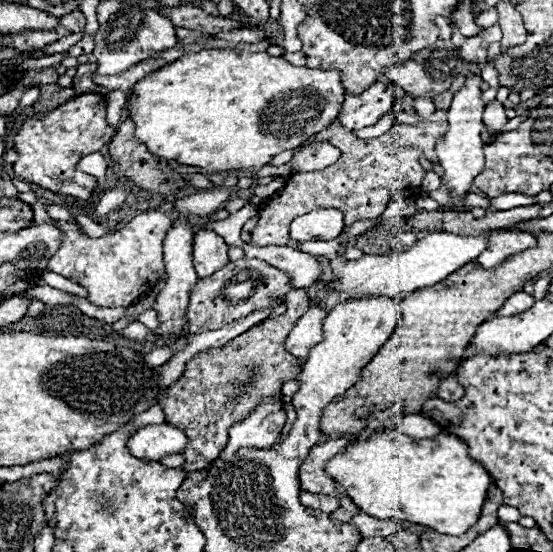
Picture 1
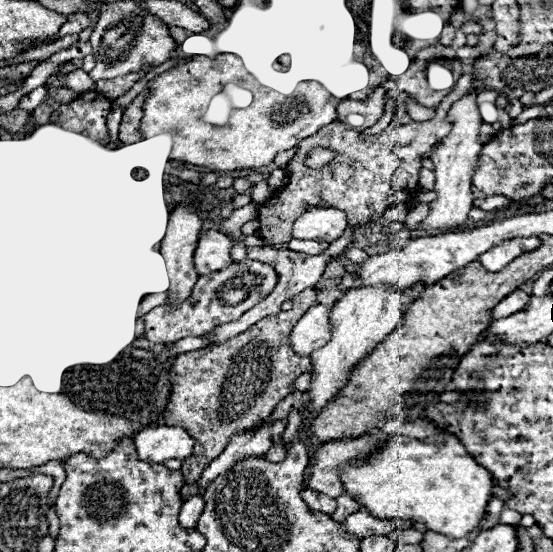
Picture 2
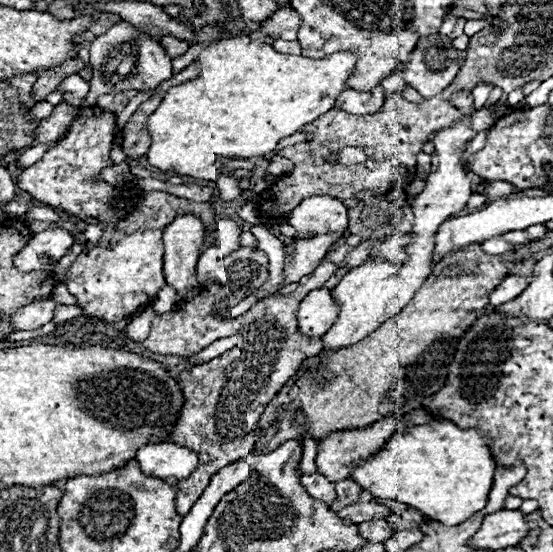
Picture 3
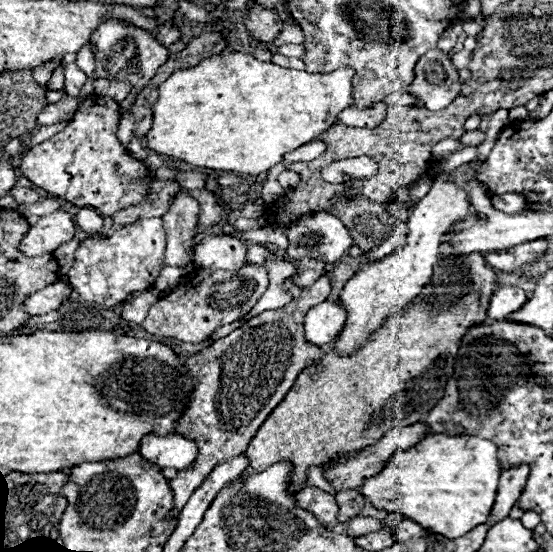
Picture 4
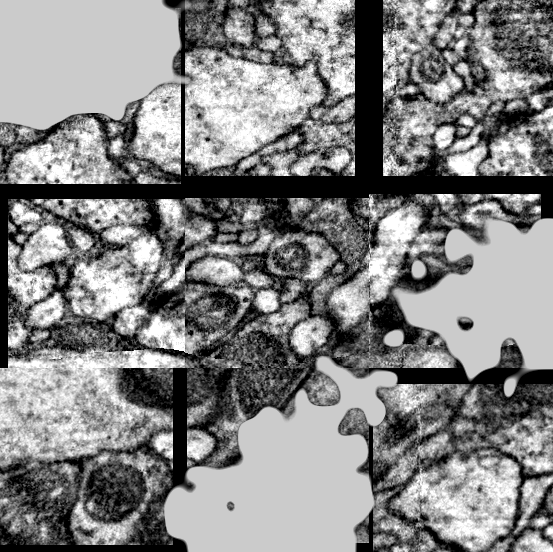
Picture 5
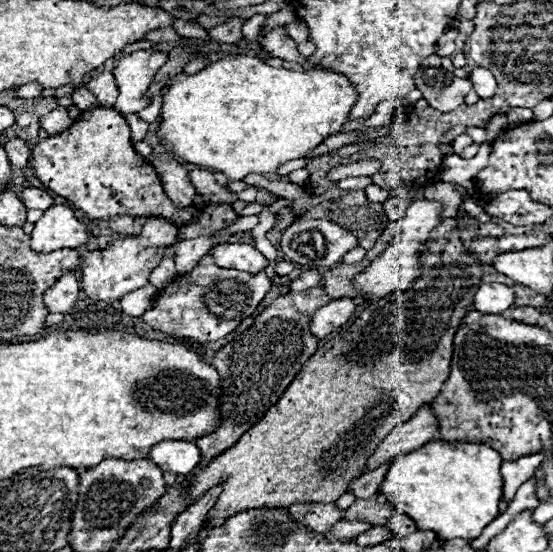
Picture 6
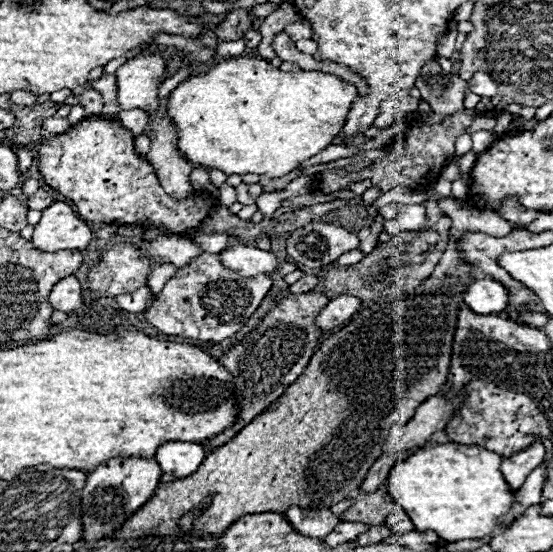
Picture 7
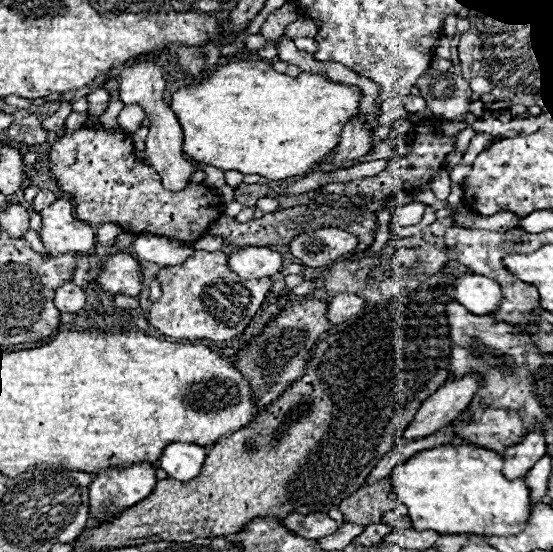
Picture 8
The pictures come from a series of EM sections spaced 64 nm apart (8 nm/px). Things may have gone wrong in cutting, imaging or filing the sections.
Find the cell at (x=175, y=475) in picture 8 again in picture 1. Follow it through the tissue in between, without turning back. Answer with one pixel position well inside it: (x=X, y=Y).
(x=150, y=443)

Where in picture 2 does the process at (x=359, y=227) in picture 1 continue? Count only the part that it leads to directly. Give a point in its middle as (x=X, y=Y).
(x=298, y=272)

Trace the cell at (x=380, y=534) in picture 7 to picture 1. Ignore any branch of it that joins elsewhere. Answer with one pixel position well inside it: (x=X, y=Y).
(x=373, y=549)

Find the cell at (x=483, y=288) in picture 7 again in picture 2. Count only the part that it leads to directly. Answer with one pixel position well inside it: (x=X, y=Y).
(x=518, y=301)

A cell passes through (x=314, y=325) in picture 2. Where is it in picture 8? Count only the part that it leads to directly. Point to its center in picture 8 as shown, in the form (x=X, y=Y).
(x=342, y=308)

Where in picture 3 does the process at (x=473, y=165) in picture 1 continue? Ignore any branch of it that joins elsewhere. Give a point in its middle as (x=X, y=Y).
(x=377, y=290)

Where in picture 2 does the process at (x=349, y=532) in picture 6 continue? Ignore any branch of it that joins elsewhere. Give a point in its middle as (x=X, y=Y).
(x=361, y=524)

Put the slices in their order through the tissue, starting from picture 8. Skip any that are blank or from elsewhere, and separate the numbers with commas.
8, 7, 6, 5, 4, 3, 2, 1

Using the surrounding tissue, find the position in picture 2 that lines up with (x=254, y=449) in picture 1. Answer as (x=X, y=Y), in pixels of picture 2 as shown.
(x=254, y=449)

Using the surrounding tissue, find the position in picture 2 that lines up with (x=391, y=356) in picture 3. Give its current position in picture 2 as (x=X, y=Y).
(x=392, y=370)

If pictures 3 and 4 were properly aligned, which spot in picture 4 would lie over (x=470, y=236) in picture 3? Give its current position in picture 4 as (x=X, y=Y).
(x=471, y=250)

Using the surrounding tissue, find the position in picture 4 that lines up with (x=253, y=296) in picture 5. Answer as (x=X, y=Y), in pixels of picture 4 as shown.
(x=270, y=281)

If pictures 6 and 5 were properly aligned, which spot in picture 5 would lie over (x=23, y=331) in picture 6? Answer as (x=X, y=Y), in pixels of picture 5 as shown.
(x=14, y=347)

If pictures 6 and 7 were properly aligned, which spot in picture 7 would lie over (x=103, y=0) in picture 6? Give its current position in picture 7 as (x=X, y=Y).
(x=103, y=0)

